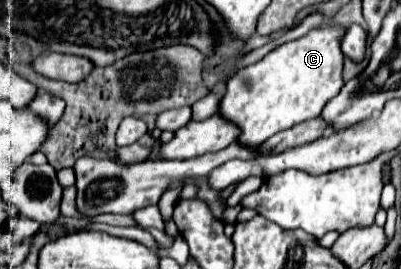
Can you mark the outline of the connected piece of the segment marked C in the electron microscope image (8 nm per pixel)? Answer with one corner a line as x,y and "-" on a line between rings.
320,25
310,29
304,37
284,43
270,51
262,61
238,71
222,97
220,113
242,129
242,145
262,145
280,129
290,129
296,123
314,119
324,105
342,89
344,55
340,41
344,35
340,25

